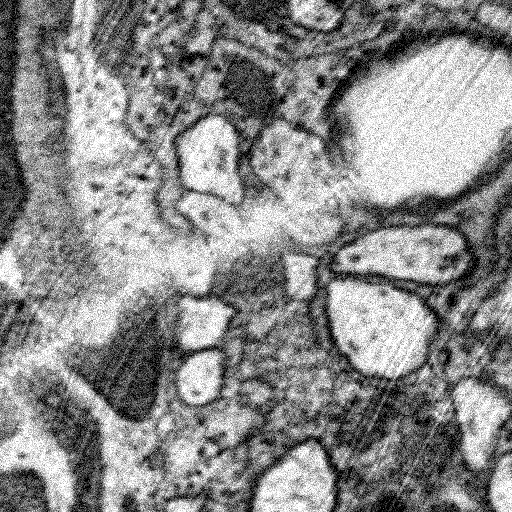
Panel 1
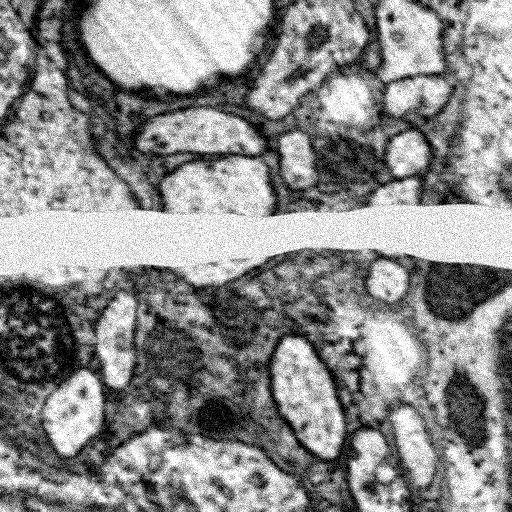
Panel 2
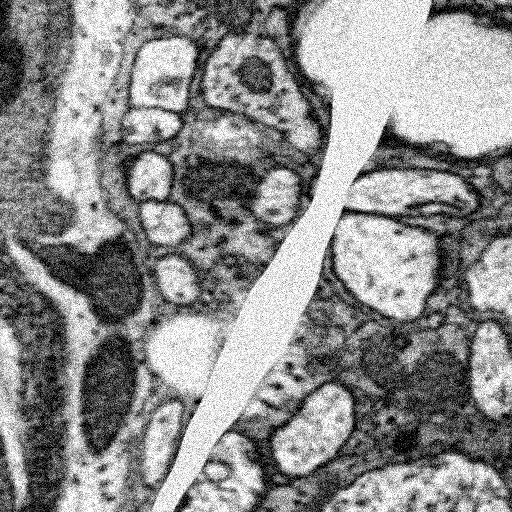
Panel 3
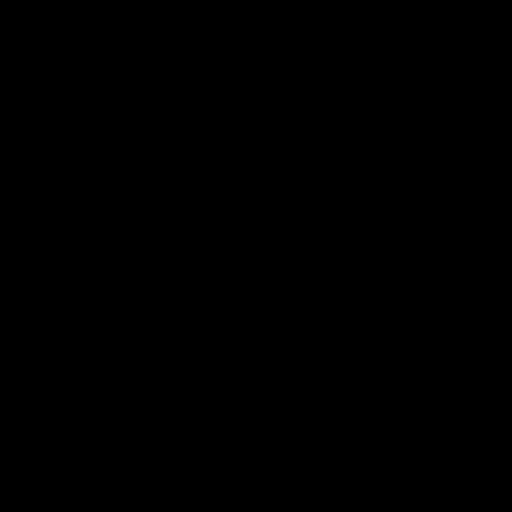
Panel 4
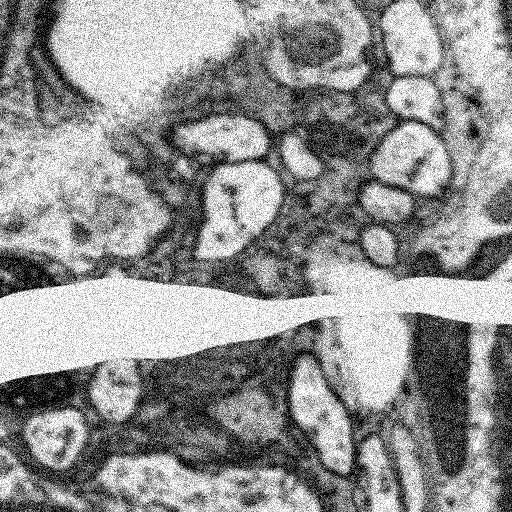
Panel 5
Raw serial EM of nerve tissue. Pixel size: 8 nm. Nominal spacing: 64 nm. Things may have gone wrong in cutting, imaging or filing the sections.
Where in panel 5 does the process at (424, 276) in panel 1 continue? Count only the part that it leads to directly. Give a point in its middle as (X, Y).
(221, 139)

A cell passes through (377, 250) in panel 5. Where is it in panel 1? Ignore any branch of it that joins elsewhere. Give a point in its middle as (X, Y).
(197, 379)

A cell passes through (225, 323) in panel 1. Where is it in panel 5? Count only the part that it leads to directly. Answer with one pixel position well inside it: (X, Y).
(384, 202)

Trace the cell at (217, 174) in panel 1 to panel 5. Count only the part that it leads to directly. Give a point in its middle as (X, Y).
(409, 37)

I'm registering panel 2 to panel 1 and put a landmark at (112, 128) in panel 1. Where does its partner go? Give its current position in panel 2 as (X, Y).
(481, 1)

